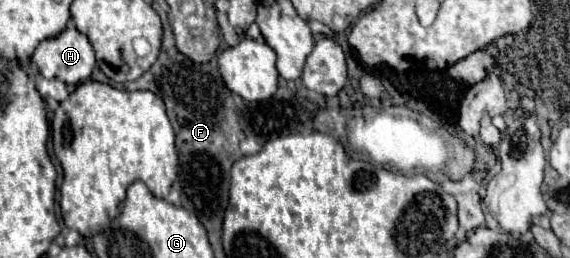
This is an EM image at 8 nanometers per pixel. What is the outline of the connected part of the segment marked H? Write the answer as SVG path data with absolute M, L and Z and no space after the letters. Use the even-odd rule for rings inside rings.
M67 25L59 37L47 39L35 49L29 67L47 79L59 77L69 85L77 85L89 79L95 67L95 51L75 25Z

